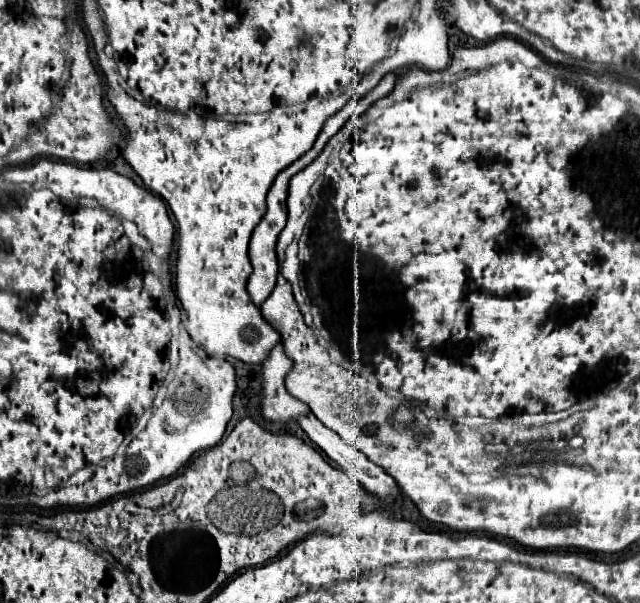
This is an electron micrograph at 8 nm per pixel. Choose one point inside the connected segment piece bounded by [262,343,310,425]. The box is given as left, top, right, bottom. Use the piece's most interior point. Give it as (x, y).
(278, 405)

